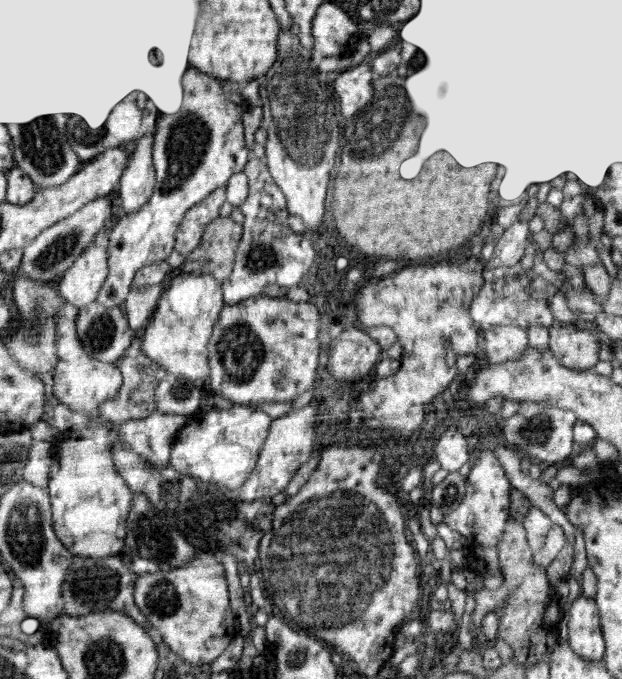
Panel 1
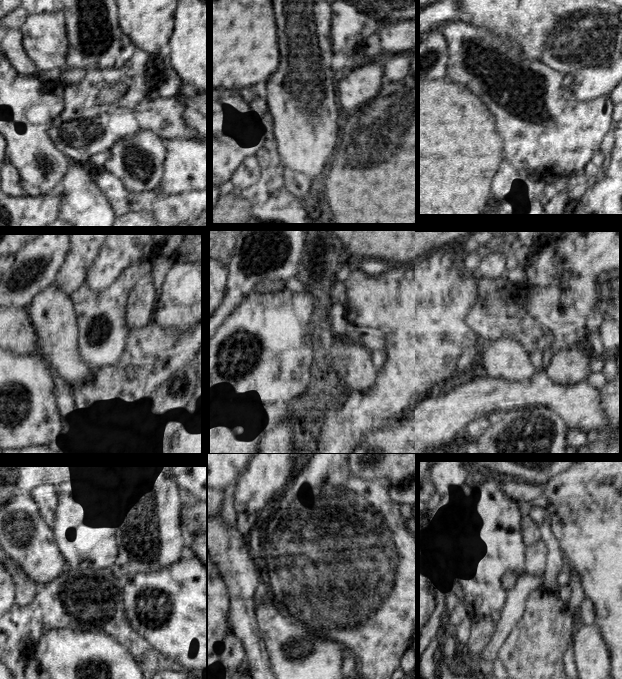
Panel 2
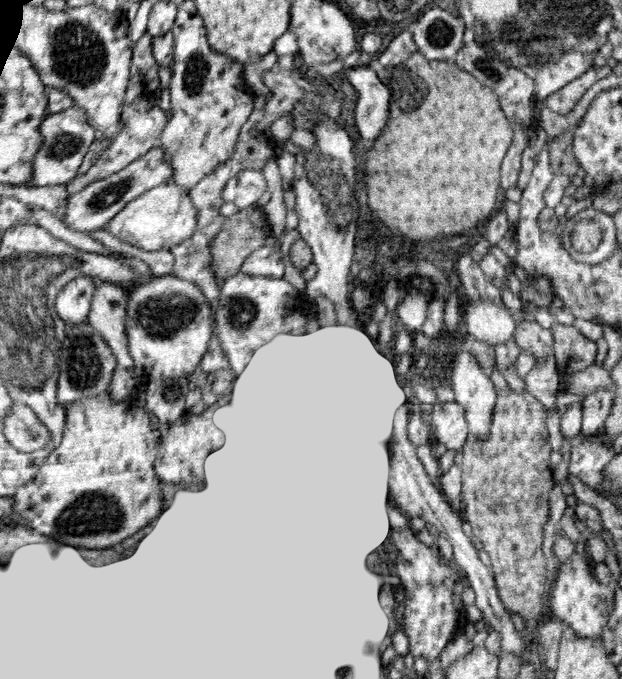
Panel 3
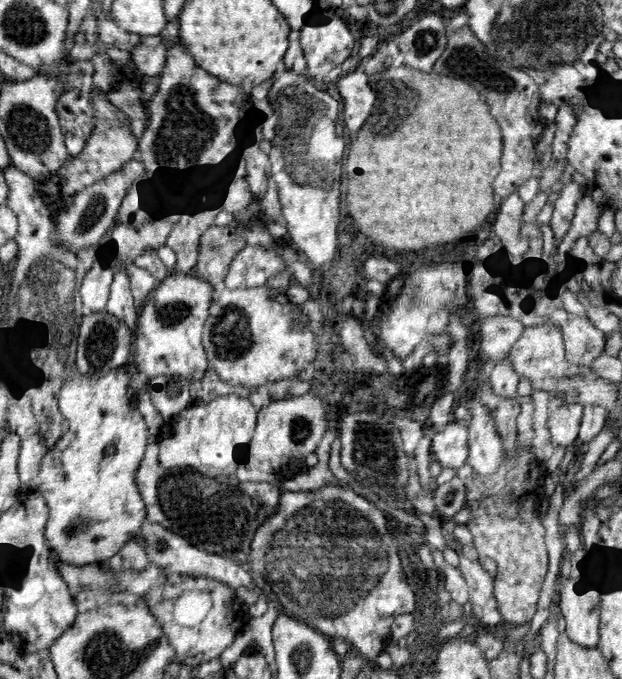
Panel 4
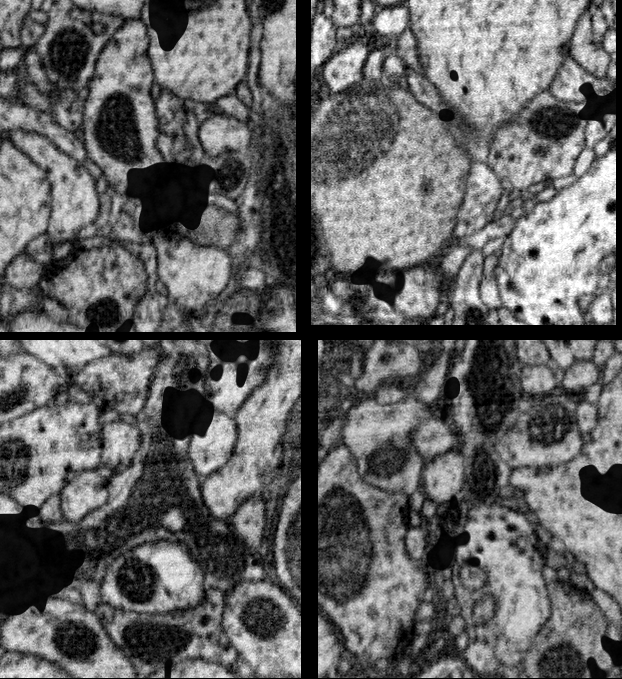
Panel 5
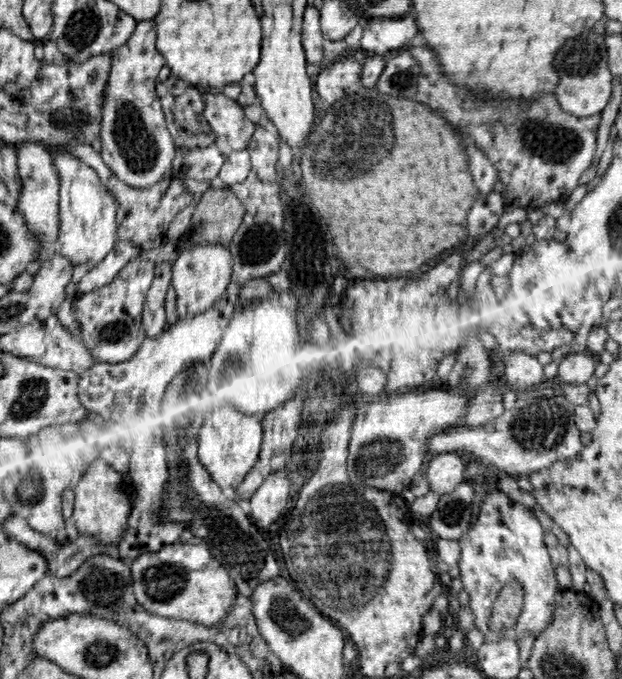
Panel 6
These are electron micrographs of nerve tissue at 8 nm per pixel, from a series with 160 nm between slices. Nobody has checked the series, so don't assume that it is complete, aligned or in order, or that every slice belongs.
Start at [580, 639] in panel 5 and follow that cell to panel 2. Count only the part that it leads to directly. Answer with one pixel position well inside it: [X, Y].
[532, 655]

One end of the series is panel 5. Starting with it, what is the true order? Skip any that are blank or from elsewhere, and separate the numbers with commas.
5, 6, 2, 1, 4, 3

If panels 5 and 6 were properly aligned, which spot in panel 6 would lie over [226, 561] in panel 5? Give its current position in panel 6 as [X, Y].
[246, 555]

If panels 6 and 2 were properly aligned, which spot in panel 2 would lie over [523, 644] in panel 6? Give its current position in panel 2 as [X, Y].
[503, 645]

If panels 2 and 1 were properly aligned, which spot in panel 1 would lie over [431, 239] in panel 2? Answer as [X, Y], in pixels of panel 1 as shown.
[439, 240]

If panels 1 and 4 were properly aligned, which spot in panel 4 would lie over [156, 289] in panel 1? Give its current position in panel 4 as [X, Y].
[157, 287]

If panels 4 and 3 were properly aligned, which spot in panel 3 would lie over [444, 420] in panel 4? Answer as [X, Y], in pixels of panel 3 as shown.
[447, 407]

